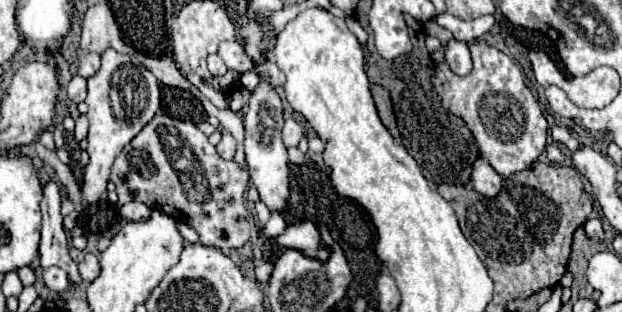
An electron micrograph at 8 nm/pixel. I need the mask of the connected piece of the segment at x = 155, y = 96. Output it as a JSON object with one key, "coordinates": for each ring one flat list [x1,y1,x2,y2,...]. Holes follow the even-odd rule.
{"coordinates":[[107,48,101,54,101,68,87,78,87,98,85,104,89,106,89,164,85,168,83,178,83,194,87,202,97,202,105,192,105,184,109,180,109,170,115,156,129,144,135,134,155,116,161,106,161,90,157,78,141,64,135,64,131,56,119,54,113,48],[117,88,117,98,113,94]]}

